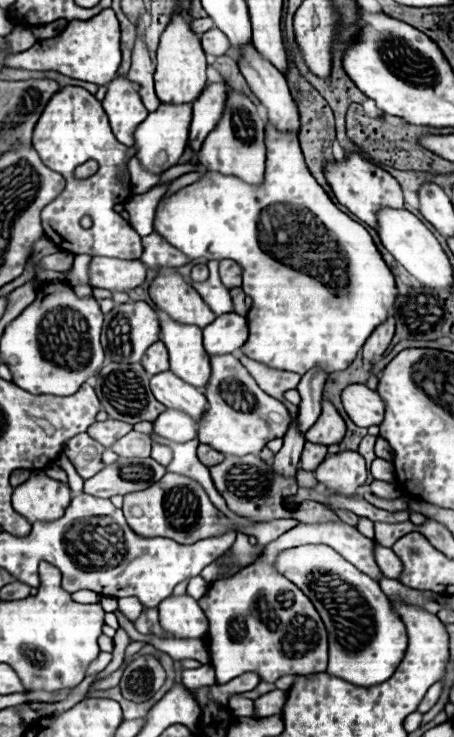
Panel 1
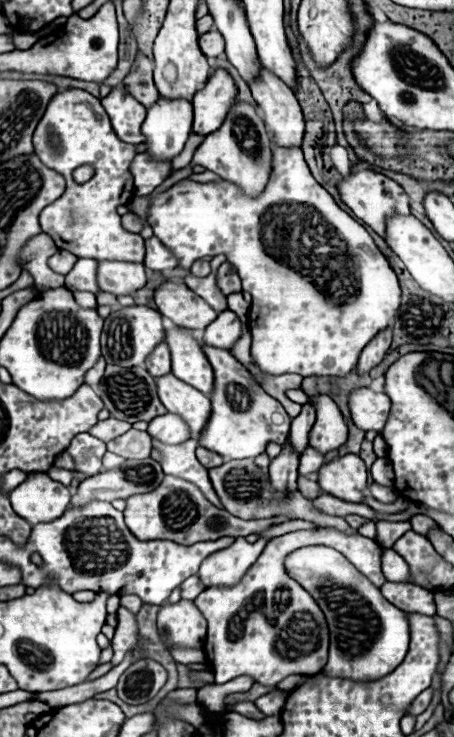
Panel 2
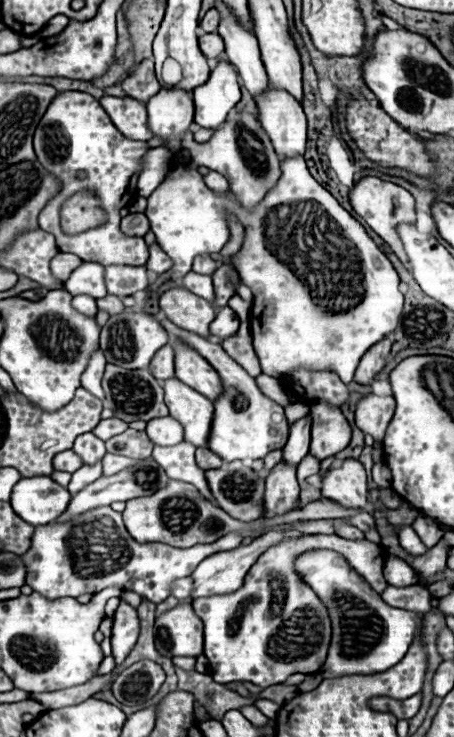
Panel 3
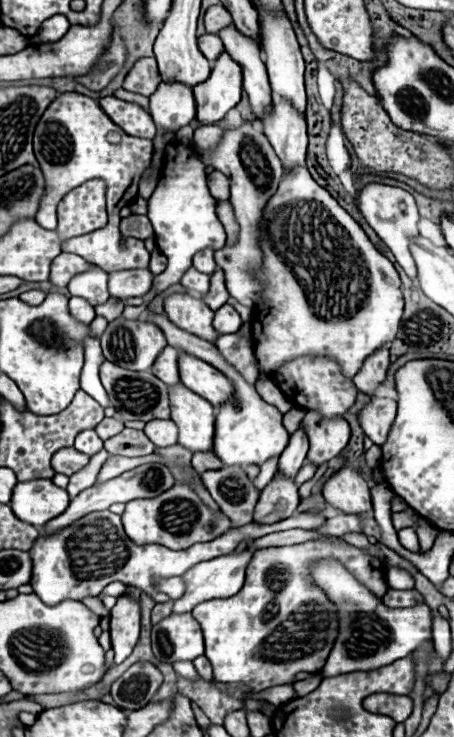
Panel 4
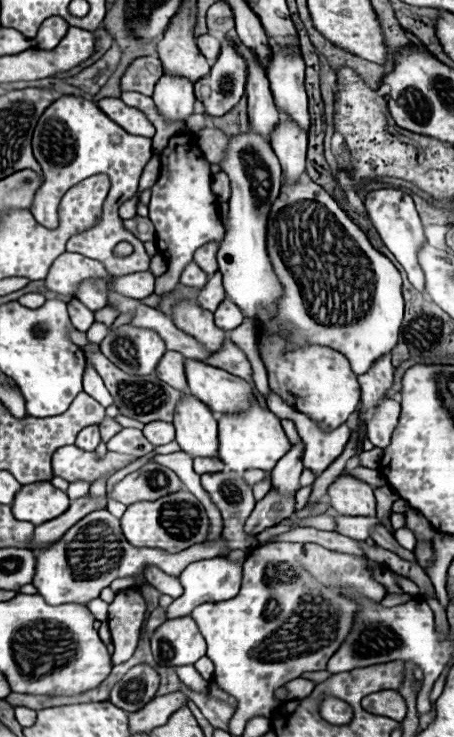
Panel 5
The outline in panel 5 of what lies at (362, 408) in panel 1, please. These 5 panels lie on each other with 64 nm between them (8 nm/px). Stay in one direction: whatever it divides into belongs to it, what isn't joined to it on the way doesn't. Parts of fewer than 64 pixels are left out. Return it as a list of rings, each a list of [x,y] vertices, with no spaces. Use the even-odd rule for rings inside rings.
[[[390,398],[380,400],[378,406],[372,410],[370,418],[366,420],[366,436],[376,448],[386,448],[390,444],[392,432],[398,424],[398,416],[400,404]]]

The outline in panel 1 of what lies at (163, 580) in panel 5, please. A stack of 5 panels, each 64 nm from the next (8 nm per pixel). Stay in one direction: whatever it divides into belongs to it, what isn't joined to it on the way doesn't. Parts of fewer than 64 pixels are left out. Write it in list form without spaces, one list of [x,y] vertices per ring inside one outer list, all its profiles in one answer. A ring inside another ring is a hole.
[[[196,576],[196,578],[192,578],[192,580],[190,580],[190,584],[188,584],[188,590],[186,590],[186,594],[188,594],[188,596],[194,596],[194,598],[198,600],[198,598],[202,598],[202,596],[206,594],[208,586],[210,586],[210,584],[208,584],[208,582],[204,580],[204,578]]]

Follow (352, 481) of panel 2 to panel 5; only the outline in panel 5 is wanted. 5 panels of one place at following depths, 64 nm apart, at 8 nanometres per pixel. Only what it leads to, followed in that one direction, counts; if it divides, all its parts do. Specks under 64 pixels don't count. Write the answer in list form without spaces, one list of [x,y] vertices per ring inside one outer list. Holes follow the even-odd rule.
[[[346,472],[330,484],[328,498],[330,506],[342,516],[376,516],[376,498],[372,488]]]

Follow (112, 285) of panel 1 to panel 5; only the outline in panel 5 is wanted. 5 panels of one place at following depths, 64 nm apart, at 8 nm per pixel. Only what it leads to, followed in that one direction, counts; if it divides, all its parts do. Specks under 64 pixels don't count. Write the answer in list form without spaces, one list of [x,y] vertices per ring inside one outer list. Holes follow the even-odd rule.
[[[146,270],[126,276],[114,276],[112,290],[122,296],[130,296],[134,300],[142,300],[154,292],[154,274]]]

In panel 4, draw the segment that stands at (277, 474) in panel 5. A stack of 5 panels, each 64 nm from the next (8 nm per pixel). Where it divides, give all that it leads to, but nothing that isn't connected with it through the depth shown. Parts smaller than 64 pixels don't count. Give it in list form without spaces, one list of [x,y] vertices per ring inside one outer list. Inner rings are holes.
[[[300,426],[292,436],[290,442],[286,446],[286,450],[280,454],[280,462],[278,462],[278,470],[286,476],[296,476],[298,468],[304,464],[308,454],[308,436],[304,432],[304,428]]]

